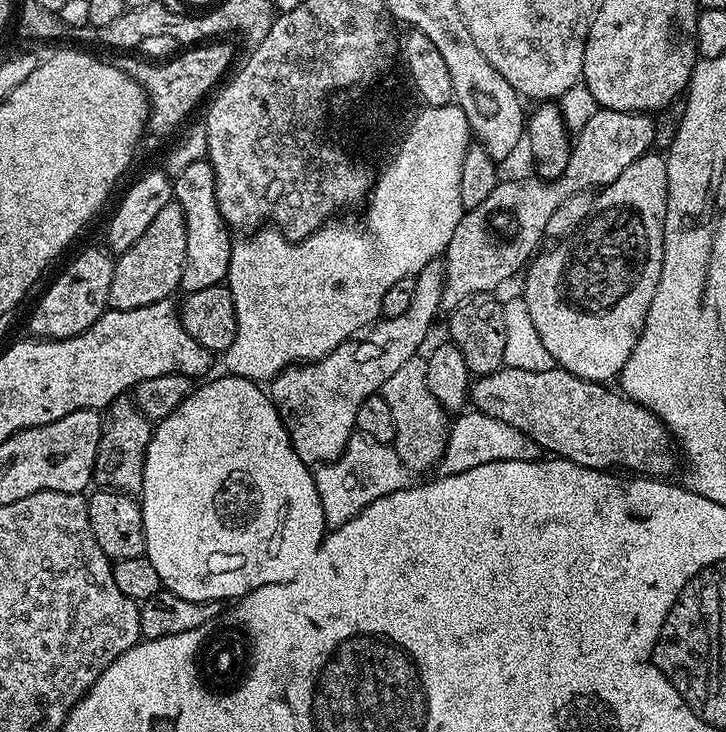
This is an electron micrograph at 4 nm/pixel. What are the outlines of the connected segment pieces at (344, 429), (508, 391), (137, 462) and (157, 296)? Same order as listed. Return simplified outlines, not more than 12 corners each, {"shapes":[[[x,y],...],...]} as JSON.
{"shapes":[[[443,259],[410,310],[270,381],[298,458],[343,454],[358,406],[421,351]],[[505,366],[470,404],[587,468],[671,477],[669,428],[559,366]],[[119,396],[100,417],[92,479],[140,493],[153,421]],[[175,202],[119,253],[108,308],[138,310],[180,288],[186,218]]]}

